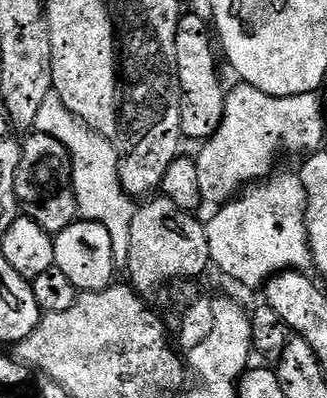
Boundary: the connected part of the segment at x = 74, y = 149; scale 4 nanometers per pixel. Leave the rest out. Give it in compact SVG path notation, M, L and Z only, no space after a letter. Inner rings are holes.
M49 97L37 109L37 117L35 118L34 130L40 135L48 135L53 137L67 152L69 156L69 186L75 196L75 210L80 220L89 223L99 223L100 226L108 229L114 227L122 228L125 223L125 215L123 219L123 210L127 207L129 202L128 196L125 194L123 186L119 184L119 159L117 158L117 151L115 151L110 142L104 139L103 136L98 135L97 132L92 131L86 123L78 120L72 115L69 109L65 109L65 105L60 99Z

